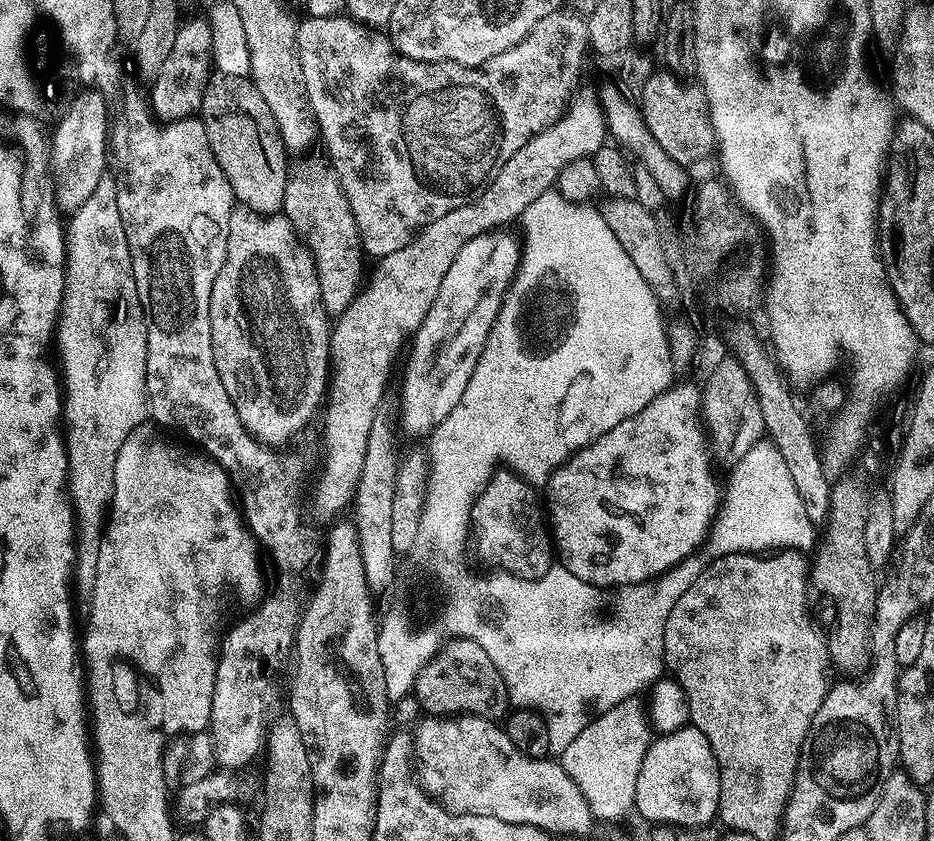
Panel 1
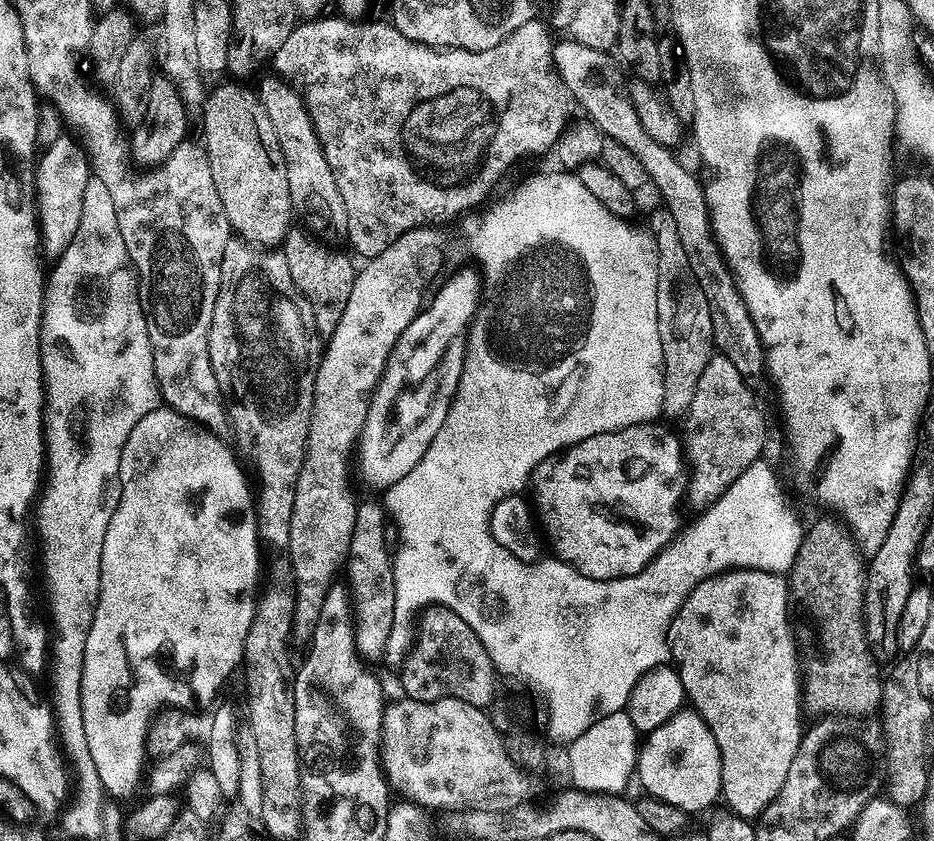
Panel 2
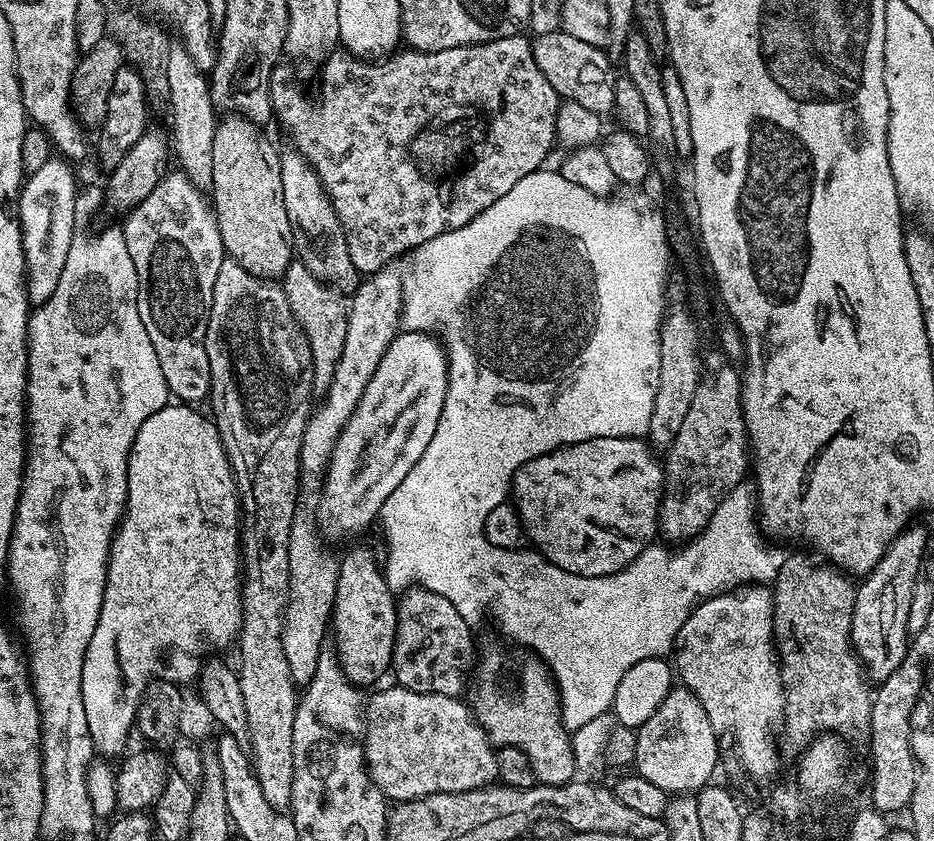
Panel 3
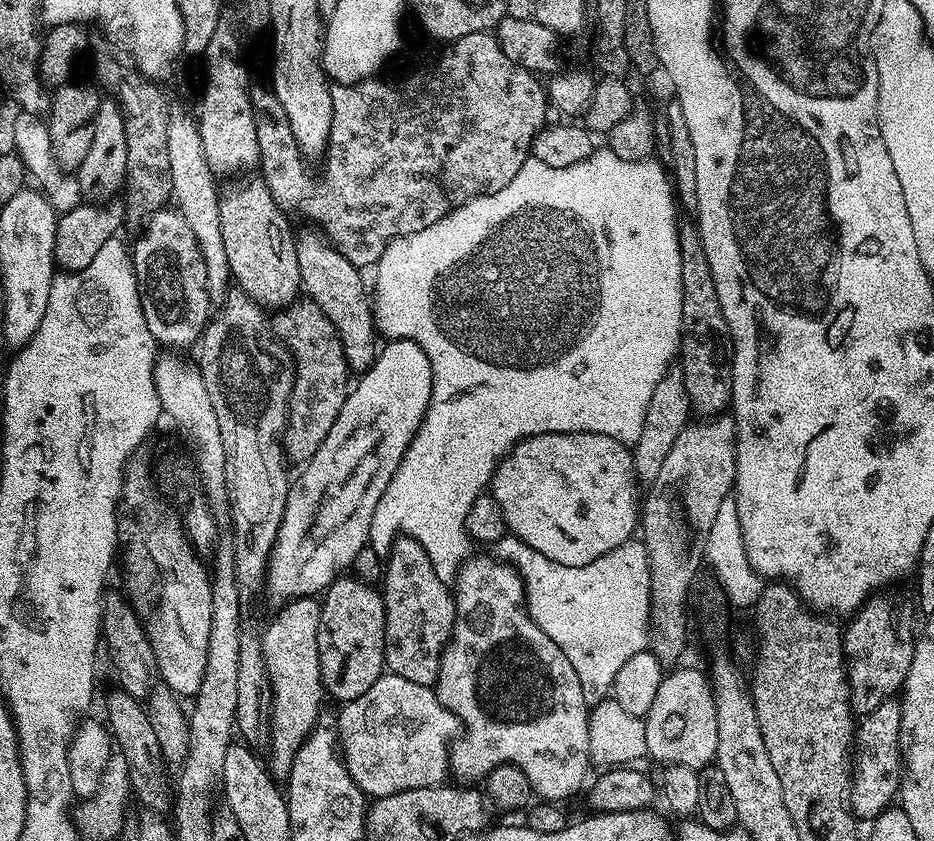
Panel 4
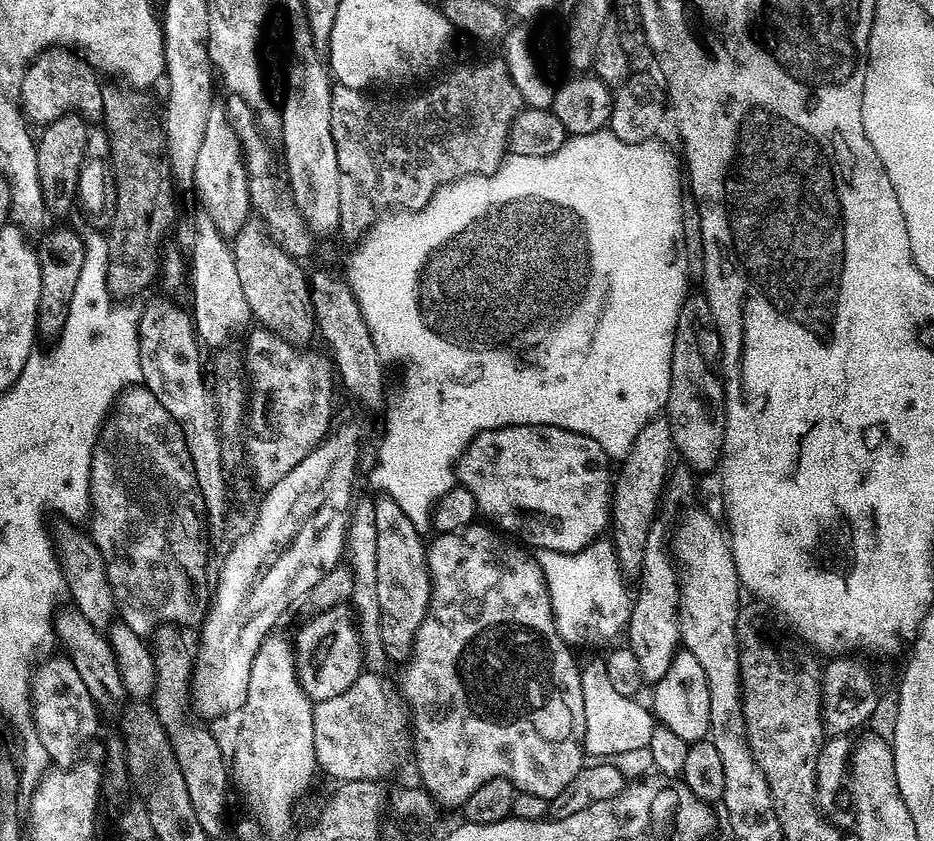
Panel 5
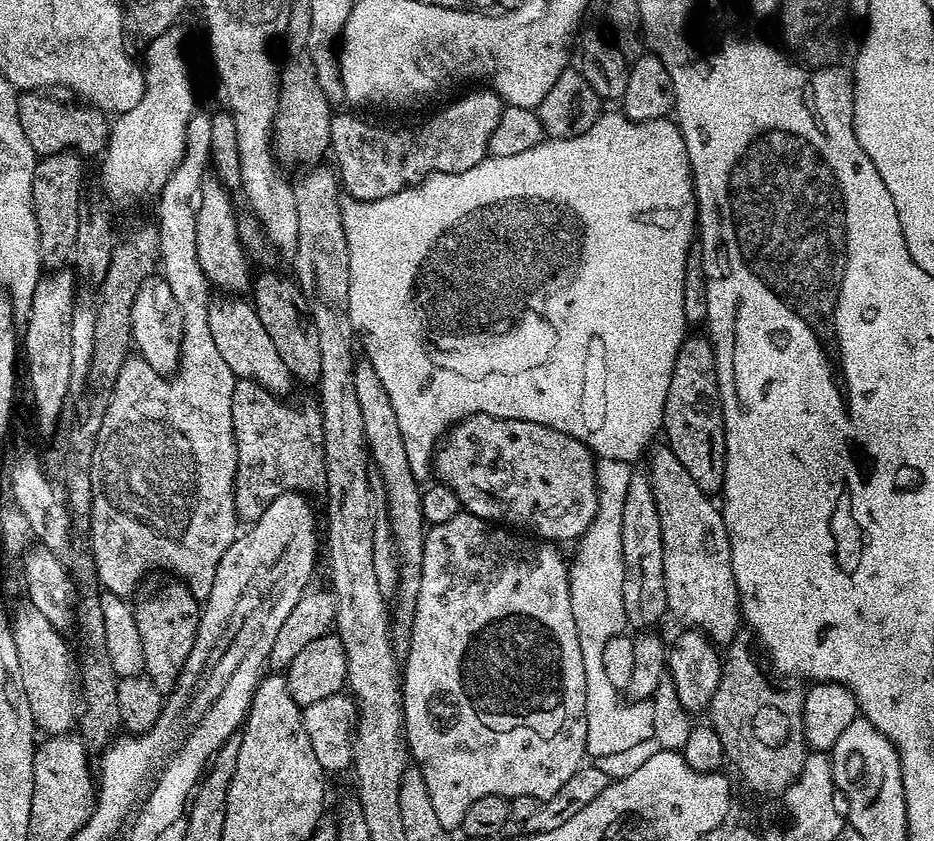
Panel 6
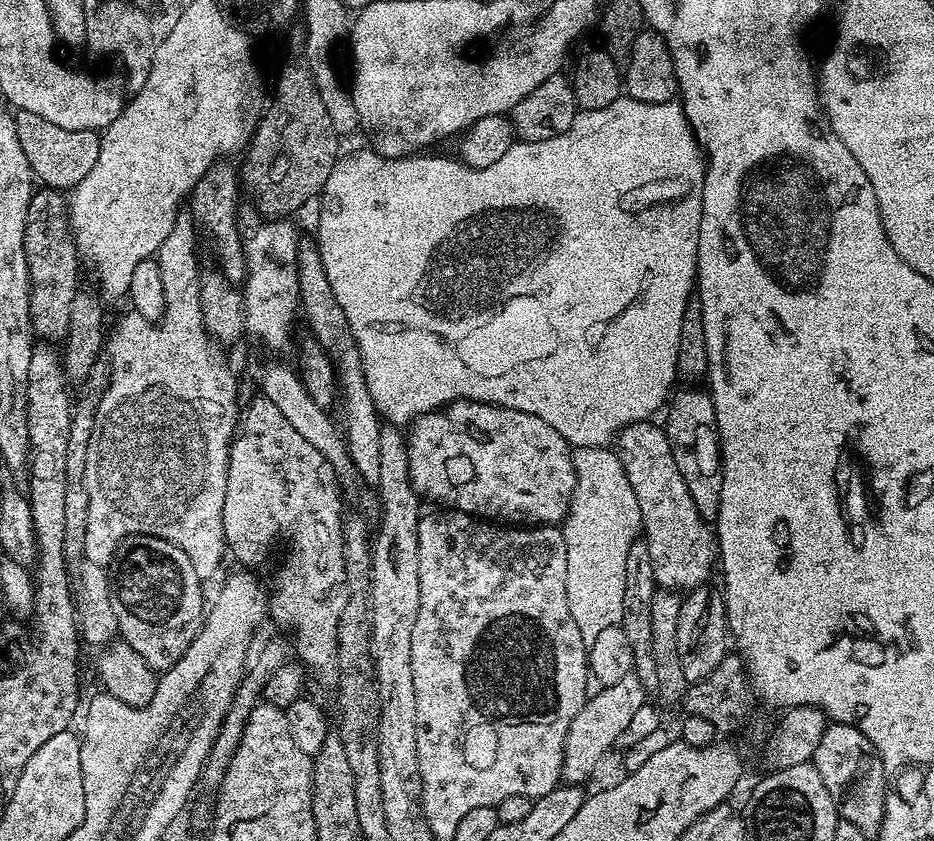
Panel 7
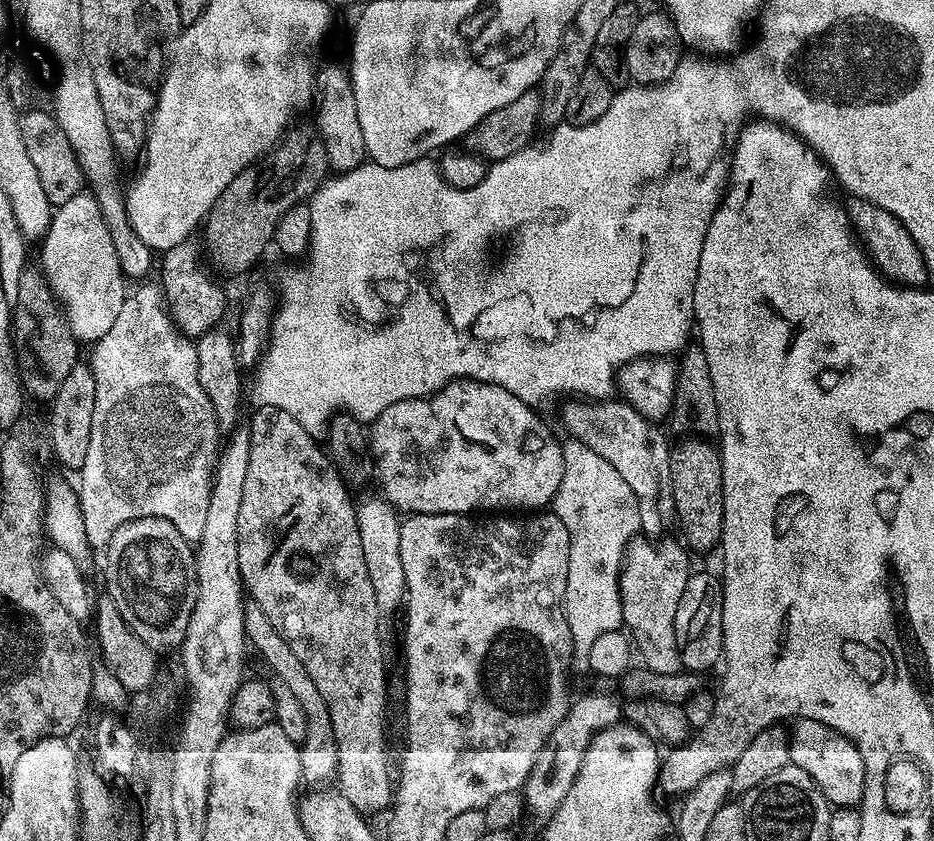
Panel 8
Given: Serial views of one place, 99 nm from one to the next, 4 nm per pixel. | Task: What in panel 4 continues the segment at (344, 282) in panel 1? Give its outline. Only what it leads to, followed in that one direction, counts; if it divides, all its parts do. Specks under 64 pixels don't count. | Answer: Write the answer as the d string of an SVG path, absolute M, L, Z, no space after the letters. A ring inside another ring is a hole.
M297 298L283 309L282 316L288 323L288 336L296 340L290 344L294 353L294 379L292 382L292 401L288 404L288 425L284 428L282 447L289 457L299 462L307 461L320 449L326 434L330 434L330 426L334 426L334 418L342 410L342 402L350 391L350 369L344 357L344 347L326 314L309 298Z

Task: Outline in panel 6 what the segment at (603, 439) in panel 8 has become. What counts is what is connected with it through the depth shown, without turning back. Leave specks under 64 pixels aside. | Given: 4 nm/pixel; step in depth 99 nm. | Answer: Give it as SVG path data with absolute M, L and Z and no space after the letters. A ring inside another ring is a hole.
M667 446L651 449L652 457L648 460L646 475L654 502L658 508L658 522L662 532L662 570L664 571L664 589L668 612L676 615L689 629L703 632L713 644L727 646L737 639L736 631L742 628L740 615L740 591L734 582L734 566L730 554L730 538L724 525L723 511L711 495L703 492L690 478L682 463Z

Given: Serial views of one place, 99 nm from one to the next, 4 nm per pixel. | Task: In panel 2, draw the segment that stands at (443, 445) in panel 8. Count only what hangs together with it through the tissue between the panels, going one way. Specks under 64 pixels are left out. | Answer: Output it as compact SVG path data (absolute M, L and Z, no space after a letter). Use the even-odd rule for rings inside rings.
M649 422L646 424L635 424L626 426L622 430L614 430L606 434L594 434L594 438L586 438L578 442L573 448L565 448L563 452L547 456L541 464L536 467L534 473L534 488L536 484L536 504L534 512L538 517L539 527L543 535L552 543L555 559L563 560L578 574L595 580L613 580L614 578L626 578L636 576L658 553L663 551L672 540L675 540L681 531L680 524L680 503L683 505L686 500L686 489L688 487L689 473L686 471L686 457L682 447L682 440L676 436L661 422Z

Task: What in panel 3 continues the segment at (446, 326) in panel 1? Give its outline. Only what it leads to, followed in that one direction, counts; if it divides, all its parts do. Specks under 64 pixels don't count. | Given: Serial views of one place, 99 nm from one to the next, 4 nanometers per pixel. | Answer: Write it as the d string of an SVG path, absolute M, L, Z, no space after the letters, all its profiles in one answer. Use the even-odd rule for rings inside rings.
M400 330L390 342L378 370L366 382L356 409L336 439L323 473L320 520L325 533L360 532L379 517L386 498L406 478L434 438L448 385L448 356L431 331Z

